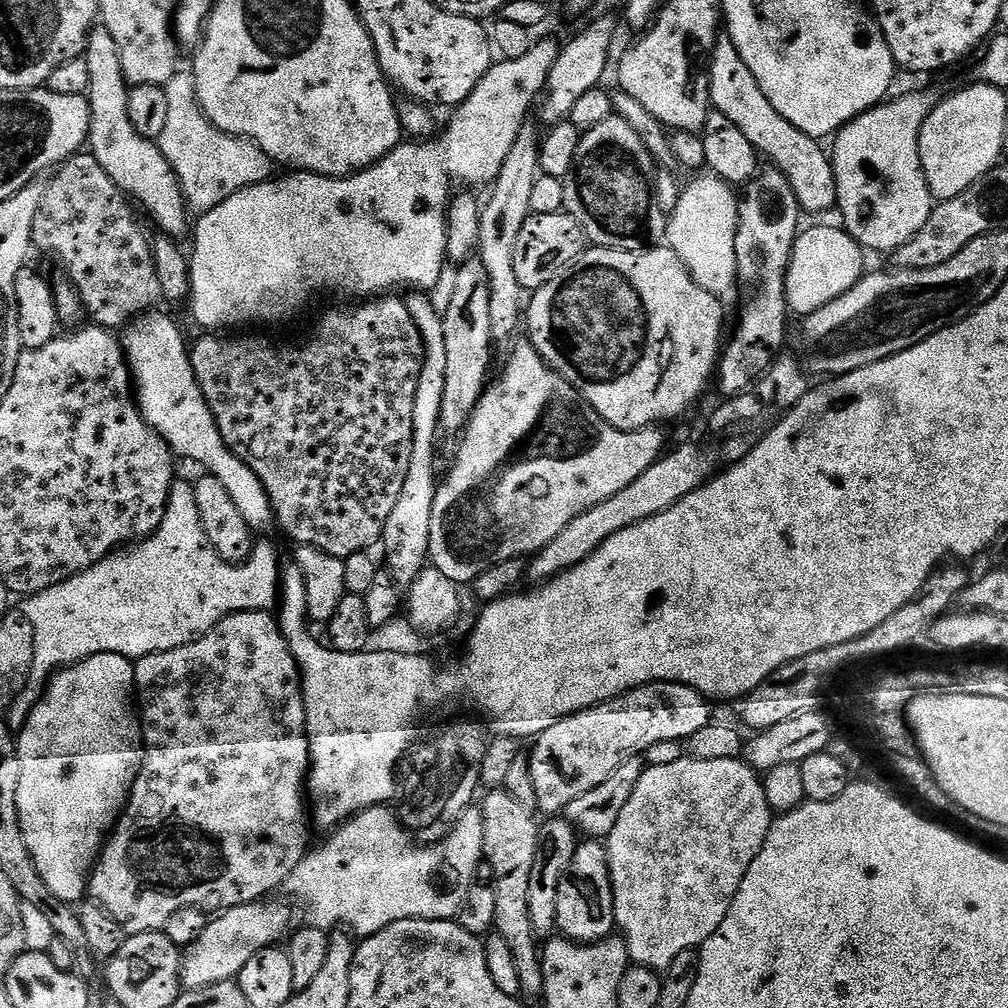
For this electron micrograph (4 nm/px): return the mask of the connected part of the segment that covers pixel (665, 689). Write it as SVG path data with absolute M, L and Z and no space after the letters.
M657 682L644 684L640 688L631 688L612 700L595 704L593 708L551 721L544 731L535 737L536 745L528 756L530 778L534 778L536 808L548 812L544 814L563 813L568 804L574 802L574 798L582 798L586 790L592 790L594 786L606 782L606 778L610 778L610 774L614 774L614 770L618 770L622 762L626 762L632 756L640 756L647 748L654 746L654 742L687 741L689 736L702 730L702 726L706 726L713 719L708 704L709 701L690 686Z

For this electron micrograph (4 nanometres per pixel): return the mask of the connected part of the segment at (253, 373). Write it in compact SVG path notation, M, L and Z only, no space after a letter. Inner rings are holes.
M381 294L360 303L349 303L352 304L349 308L330 309L301 344L275 344L264 336L204 334L196 345L191 345L190 355L196 381L202 390L204 401L214 414L214 422L226 446L239 460L246 462L246 466L250 466L254 474L258 474L270 498L275 527L277 529L280 527L296 546L317 548L326 554L341 558L371 549L371 544L375 540L377 543L383 537L386 518L390 518L390 510L394 510L394 502L398 502L398 494L402 494L402 482L406 482L406 470L410 470L414 434L414 398L418 394L418 378L422 374L424 343L422 336L418 334L418 326L414 326L414 318L410 318L407 303L396 296L399 295Z

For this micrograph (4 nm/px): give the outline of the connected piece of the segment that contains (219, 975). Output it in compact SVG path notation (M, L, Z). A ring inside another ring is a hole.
M271 900L243 904L221 911L215 918L209 919L206 934L202 934L198 942L182 952L180 980L187 991L193 992L199 988L214 986L218 982L236 980L242 966L246 966L246 962L254 958L254 954L258 954L263 948L279 945L289 935L293 927L291 910L286 905Z

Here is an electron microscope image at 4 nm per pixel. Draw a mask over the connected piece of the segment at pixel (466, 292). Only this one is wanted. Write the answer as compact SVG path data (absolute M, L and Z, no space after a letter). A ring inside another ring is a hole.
M478 258L464 261L456 268L458 278L450 306L442 313L442 330L446 334L446 387L442 393L440 431L446 437L459 437L489 383L492 323L490 322L490 278Z

